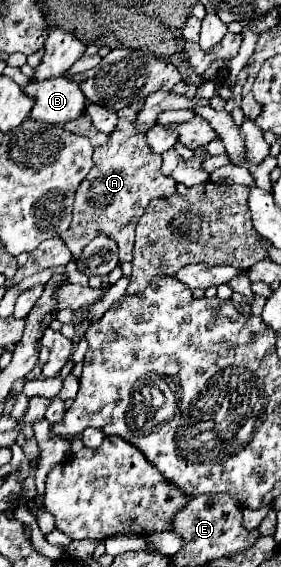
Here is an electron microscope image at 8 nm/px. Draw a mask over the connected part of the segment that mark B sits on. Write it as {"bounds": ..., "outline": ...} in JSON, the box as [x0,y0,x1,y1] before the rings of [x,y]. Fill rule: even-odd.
{"bounds":[23,76,87,126],"outline":[[[65,76],[45,82],[29,82],[23,86],[23,92],[35,100],[31,118],[55,126],[63,126],[65,122],[79,118],[87,106],[79,84]]]}

